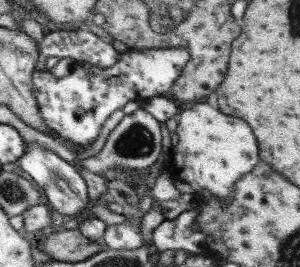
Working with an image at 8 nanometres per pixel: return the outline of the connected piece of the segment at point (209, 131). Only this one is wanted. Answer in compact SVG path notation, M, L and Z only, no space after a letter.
M207 102L190 106L179 115L177 122L179 141L171 148L169 164L172 177L198 191L208 189L212 196L228 202L232 198L235 182L259 163L257 139L251 127L243 119L223 115Z

